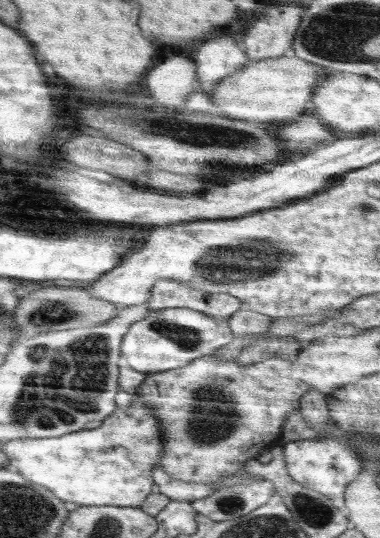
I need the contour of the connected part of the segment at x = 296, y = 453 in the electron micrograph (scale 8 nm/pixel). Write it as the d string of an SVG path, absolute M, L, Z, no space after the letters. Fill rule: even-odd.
M305 439L303 442L288 442L282 449L287 472L299 484L328 496L339 510L345 510L343 494L347 485L363 470L363 462L355 449L351 448L351 442L339 439L319 439L319 442L315 442L315 439Z

